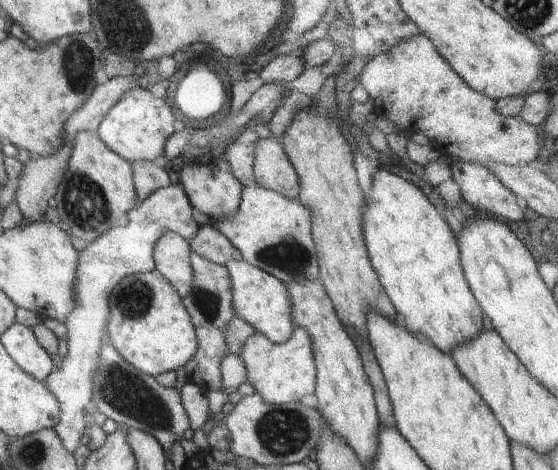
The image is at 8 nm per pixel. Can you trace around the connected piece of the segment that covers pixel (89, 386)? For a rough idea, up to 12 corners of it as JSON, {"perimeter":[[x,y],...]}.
{"perimeter":[[170,183],[80,245],[67,354],[47,381],[56,430],[75,451],[85,431],[111,297],[157,269],[167,232],[189,241],[198,217]]}

